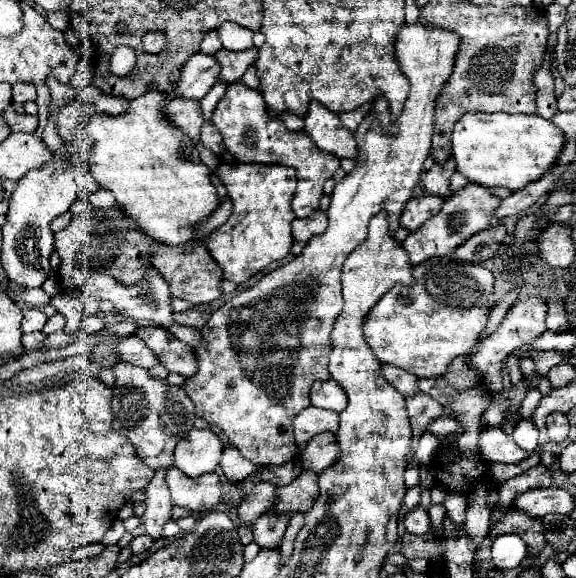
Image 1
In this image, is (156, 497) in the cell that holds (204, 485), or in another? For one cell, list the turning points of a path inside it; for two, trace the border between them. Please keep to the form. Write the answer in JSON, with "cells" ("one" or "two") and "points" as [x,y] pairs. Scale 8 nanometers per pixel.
{"cells":"two","points":[[165,470],[166,489],[169,491],[170,499],[172,500],[174,506]]}

